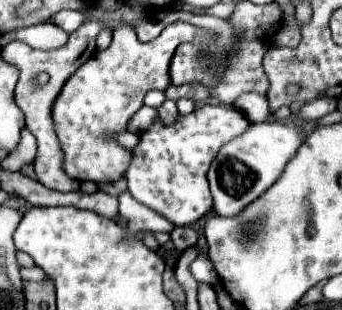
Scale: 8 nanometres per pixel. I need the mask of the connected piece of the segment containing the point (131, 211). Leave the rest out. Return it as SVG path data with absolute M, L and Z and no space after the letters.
M124 191L118 197L118 201L120 201L120 215L128 221L126 231L130 233L130 236L134 236L140 231L170 233L175 227L170 221L166 221L162 215L154 213L152 209L144 207L142 203L138 203L128 191Z

